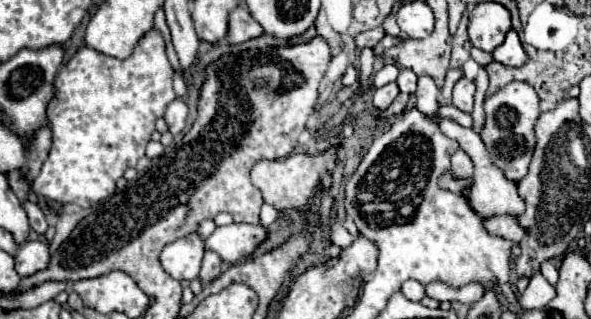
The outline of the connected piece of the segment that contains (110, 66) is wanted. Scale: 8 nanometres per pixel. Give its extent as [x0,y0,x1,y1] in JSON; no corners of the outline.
[30,30,176,208]

